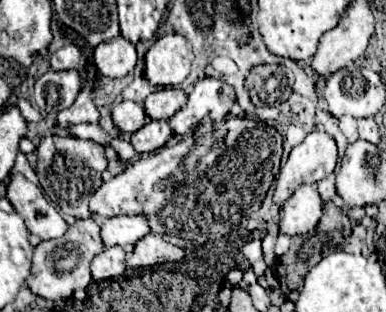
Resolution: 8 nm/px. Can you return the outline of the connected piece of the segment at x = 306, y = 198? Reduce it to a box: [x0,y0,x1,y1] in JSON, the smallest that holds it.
[279,185,323,235]

